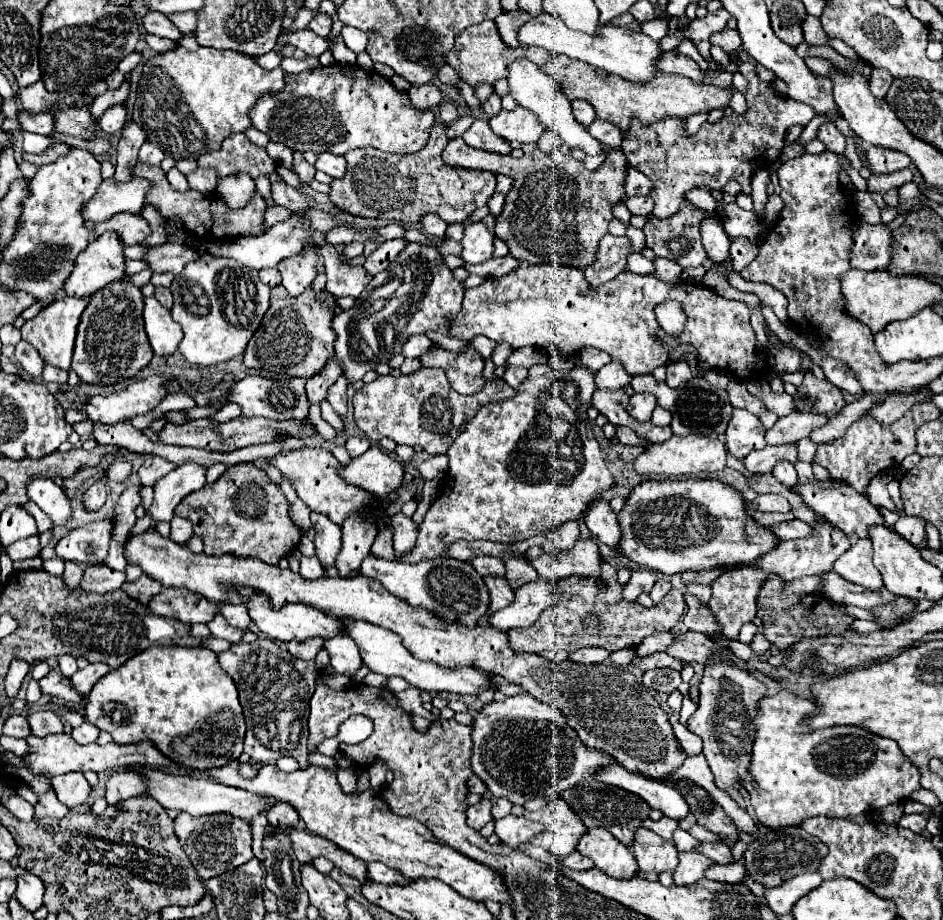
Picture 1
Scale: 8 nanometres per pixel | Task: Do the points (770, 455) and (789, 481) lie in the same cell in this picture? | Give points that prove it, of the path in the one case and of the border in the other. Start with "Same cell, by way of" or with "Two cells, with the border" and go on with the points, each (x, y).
Two cells, with the border (773, 473), (773, 469), (779, 461), (788, 461), (790, 462), (790, 464), (794, 465)

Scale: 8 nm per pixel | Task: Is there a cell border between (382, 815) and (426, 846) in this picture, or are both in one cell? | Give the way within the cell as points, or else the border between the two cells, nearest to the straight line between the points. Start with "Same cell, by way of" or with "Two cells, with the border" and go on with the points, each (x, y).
Same cell, by way of (425, 848)

